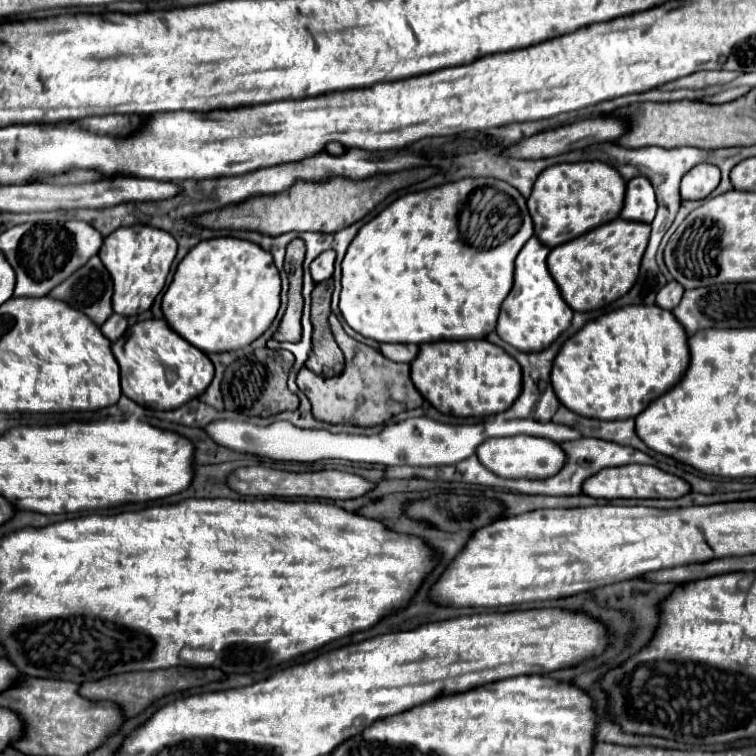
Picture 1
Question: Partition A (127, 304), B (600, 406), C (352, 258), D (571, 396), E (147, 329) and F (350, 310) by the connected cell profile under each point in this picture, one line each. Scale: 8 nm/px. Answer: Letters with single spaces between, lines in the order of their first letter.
A
B D
C F
E

